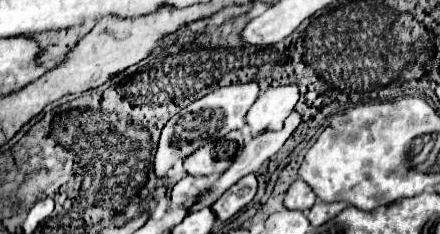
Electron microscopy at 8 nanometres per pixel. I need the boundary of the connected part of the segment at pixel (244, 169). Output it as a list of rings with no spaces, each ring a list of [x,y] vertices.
[[[293,111],[283,129],[279,131],[269,131],[269,133],[261,133],[259,137],[253,137],[249,143],[247,143],[247,149],[243,147],[241,155],[231,163],[231,167],[203,193],[199,193],[195,197],[195,205],[189,207],[189,211],[193,209],[199,209],[199,207],[211,207],[215,199],[219,199],[225,189],[229,189],[233,183],[237,183],[241,177],[249,175],[249,173],[257,173],[257,169],[271,157],[275,155],[283,143],[289,139],[289,135],[295,131],[295,127],[301,123],[301,115],[297,111]]]

